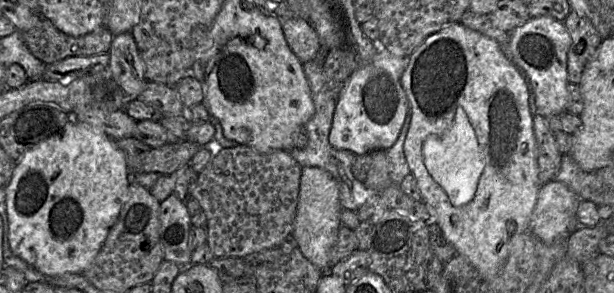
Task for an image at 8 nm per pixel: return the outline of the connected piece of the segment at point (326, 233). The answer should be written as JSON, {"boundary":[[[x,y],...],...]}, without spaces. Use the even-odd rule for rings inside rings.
{"boundary":[[[302,167],[292,233],[304,257],[322,272],[329,270],[330,253],[342,225],[340,221],[341,210],[339,188],[331,174],[317,167]]]}

